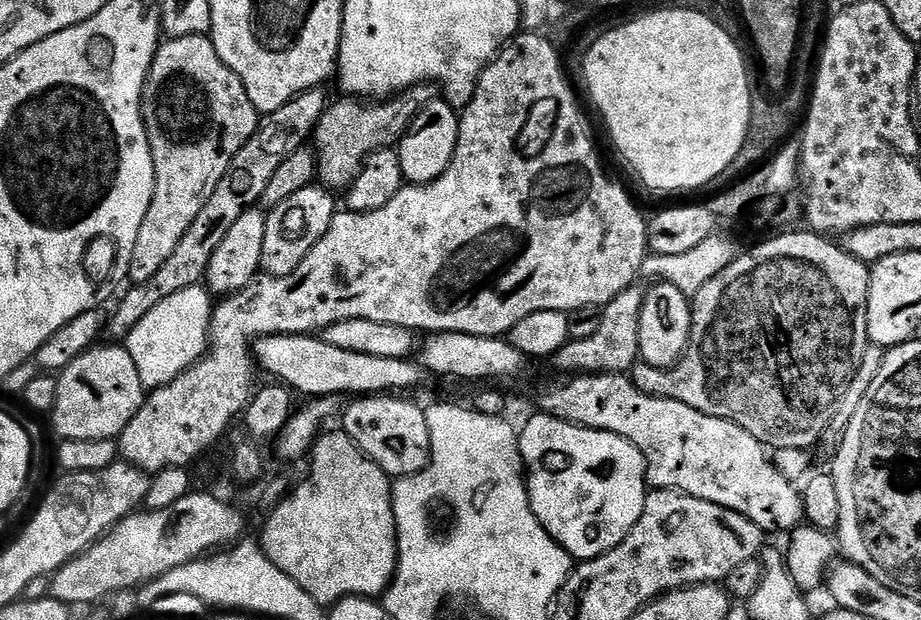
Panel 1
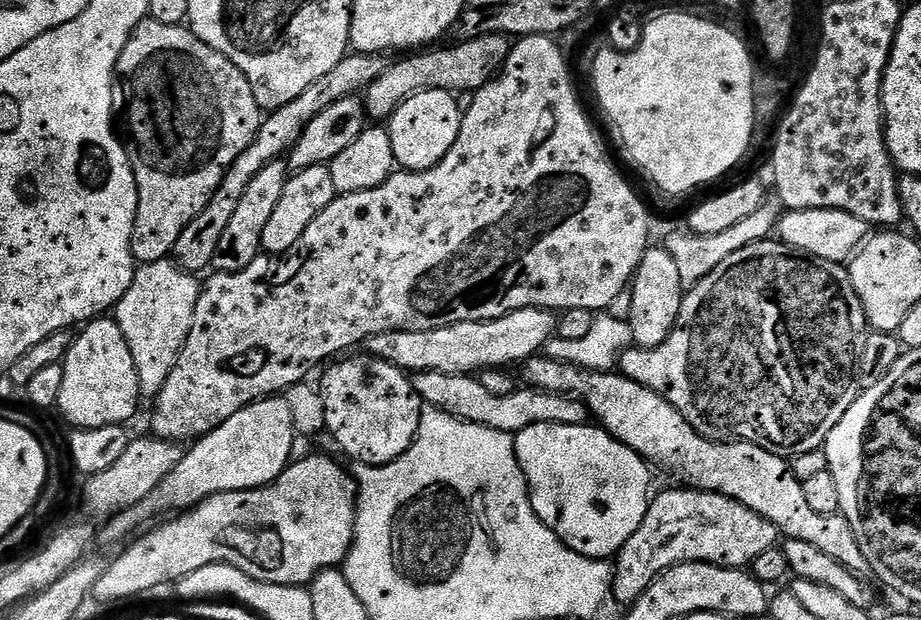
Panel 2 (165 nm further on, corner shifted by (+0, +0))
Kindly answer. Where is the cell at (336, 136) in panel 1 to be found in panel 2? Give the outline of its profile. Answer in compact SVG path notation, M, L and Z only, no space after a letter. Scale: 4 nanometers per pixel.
M479 36L455 43L449 48L432 46L427 50L416 50L400 58L405 60L397 59L390 70L378 78L378 82L366 89L366 111L369 117L376 122L387 121L394 110L398 110L401 102L426 90L446 90L453 94L462 91L475 93L490 83L493 76L504 67L513 46L513 41L506 36Z

